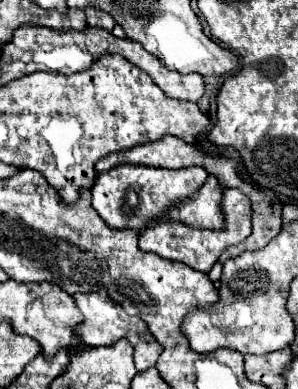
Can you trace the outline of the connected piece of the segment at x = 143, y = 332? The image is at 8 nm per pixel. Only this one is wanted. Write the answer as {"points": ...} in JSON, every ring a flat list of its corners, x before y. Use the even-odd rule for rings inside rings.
{"points":[[104,289,96,291,96,293,76,293,74,301,78,305,78,309,84,315,84,323,76,329,80,339,90,345,90,347,108,347,114,345,118,339,128,339,134,347,134,361,136,361,136,369,144,371,148,367,156,365,156,359,162,353,162,345,152,337,152,333,148,331,146,323,140,317,130,317,118,303,114,303,108,293]]}

